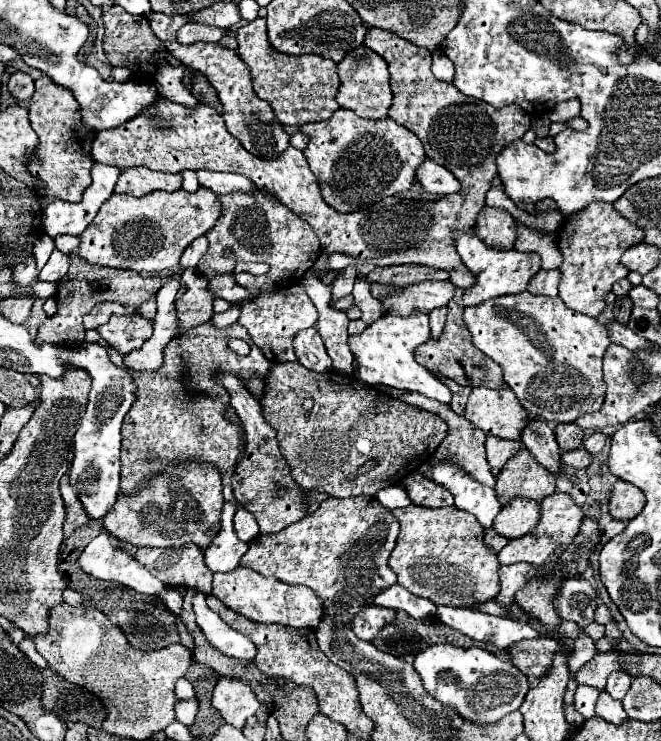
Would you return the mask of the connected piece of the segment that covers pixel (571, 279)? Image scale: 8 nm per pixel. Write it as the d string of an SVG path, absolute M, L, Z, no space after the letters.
M593 201L593 205L587 205L585 209L565 217L561 227L557 229L555 241L559 251L563 253L563 261L559 265L559 297L569 309L585 313L589 317L599 317L607 307L607 295L613 283L629 275L629 269L621 265L621 253L641 243L643 231L621 217L613 203Z

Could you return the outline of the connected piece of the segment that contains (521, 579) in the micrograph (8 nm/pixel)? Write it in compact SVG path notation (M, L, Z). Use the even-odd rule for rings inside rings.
M515 563L515 565L503 565L499 569L501 575L501 591L497 595L497 603L501 605L509 605L515 597L515 591L521 589L527 583L527 571L531 571L531 565L523 565L523 563Z

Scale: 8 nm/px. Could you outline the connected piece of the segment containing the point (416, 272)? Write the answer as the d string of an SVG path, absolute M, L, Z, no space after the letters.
M393 265L393 267L375 267L367 273L367 283L389 283L389 285L413 285L421 281L441 281L449 279L449 273L437 271L425 265Z

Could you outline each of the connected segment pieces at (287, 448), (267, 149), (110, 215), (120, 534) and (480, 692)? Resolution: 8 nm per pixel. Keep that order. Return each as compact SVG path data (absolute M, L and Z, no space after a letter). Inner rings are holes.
M275 363L267 375L265 395L259 403L265 421L277 433L281 455L287 459L297 485L331 497L375 497L379 489L397 485L409 471L417 471L447 435L447 423L425 409L393 399L377 387L359 385L353 375L335 371L313 373L299 363Z
M163 43L165 49L183 65L201 71L209 83L215 87L217 97L223 105L223 119L227 131L241 141L241 145L255 157L261 159L275 159L289 147L289 135L285 133L283 125L275 117L271 105L257 97L251 85L251 73L245 61L231 49L221 47L219 43L193 43L193 45L179 45L179 43Z
M203 187L197 193L185 193L179 189L175 193L153 191L145 197L115 193L101 205L97 217L91 221L85 233L79 235L79 247L73 249L71 255L77 255L91 265L157 275L175 267L185 245L205 235L215 225L219 209L221 203L217 201L217 195Z
M185 461L169 465L161 475L149 477L137 487L135 493L119 493L117 501L109 507L103 517L103 527L121 541L127 541L133 547L175 547L175 543L191 541L199 547L211 543L219 529L219 511L223 503L221 493L221 471L209 461Z
M431 645L415 657L415 669L425 689L441 703L451 705L461 717L475 723L495 723L503 715L521 707L529 683L527 677L511 663L479 649L461 649L453 645Z

